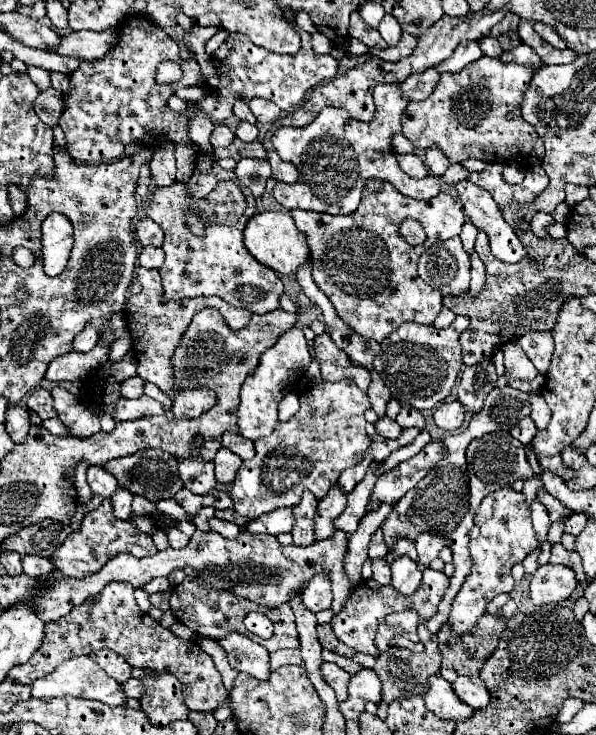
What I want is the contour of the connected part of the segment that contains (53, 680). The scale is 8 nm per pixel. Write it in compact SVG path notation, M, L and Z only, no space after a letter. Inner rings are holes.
M73 657L73 659L67 659L51 675L33 681L31 695L37 697L37 699L53 699L53 697L71 695L71 697L95 699L95 701L101 701L101 703L111 705L111 707L123 707L123 705L127 705L125 691L121 689L121 683L113 681L91 657Z

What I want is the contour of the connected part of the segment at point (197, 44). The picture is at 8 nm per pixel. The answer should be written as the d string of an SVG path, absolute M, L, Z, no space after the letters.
M193 23L193 27L187 29L187 31L185 31L185 37L183 37L185 47L187 47L187 49L191 51L191 55L197 59L197 63L201 65L201 71L203 71L205 79L207 79L211 85L217 85L217 75L215 75L215 67L213 67L209 55L205 53L205 43L221 29L221 26L197 27L197 25Z

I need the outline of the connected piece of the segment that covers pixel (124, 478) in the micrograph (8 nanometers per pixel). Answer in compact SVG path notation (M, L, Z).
M161 449L141 450L129 456L107 461L103 467L117 479L121 489L127 489L135 495L143 495L149 501L173 497L183 487L177 473L177 459L171 453L165 453Z

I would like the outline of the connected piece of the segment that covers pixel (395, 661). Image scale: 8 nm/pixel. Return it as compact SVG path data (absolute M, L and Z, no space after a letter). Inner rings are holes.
M419 625L419 639L425 643L423 653L413 653L403 647L389 647L389 651L385 651L377 657L373 671L383 681L383 701L387 705L395 699L401 699L401 697L425 695L425 689L429 689L429 677L437 675L441 669L441 653L437 647L437 637L433 633L429 633L425 625Z

